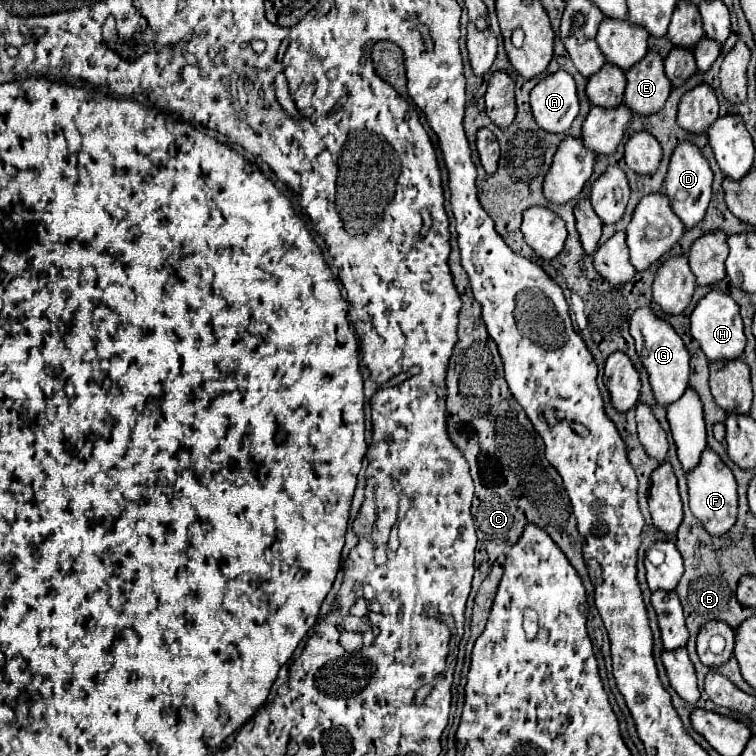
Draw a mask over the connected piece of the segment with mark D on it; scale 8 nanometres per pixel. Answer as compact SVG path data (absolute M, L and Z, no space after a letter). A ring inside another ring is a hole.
M682 142L680 146L676 146L676 150L670 158L670 168L668 168L668 176L664 182L664 192L670 200L674 214L678 214L678 218L684 222L686 230L690 230L692 226L696 226L704 220L704 214L708 210L708 202L712 198L712 170L710 170L708 162L704 160L702 152L696 146L692 146L690 142Z

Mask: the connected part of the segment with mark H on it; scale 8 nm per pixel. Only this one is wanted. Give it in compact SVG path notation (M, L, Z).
M710 292L708 296L704 296L698 306L694 308L690 320L692 320L692 336L698 340L702 352L706 354L706 358L710 362L718 362L718 360L738 360L744 354L744 346L746 346L746 336L744 336L744 324L738 312L738 304L724 292Z

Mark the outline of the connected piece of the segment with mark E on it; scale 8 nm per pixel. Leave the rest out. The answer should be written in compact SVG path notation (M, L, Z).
M652 50L642 62L632 66L626 74L624 106L640 116L650 116L664 108L670 96L670 82L664 76L662 58Z

